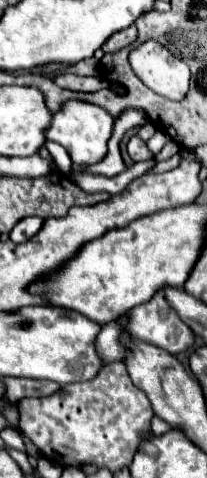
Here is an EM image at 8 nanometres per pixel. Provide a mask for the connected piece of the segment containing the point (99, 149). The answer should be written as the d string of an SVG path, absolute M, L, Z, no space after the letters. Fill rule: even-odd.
M68 99L62 103L60 111L52 115L52 121L50 121L44 135L48 141L60 143L70 153L72 163L92 165L92 163L104 159L106 143L112 135L112 125L114 125L112 115L108 111L104 111L102 107L98 107L94 103L78 101L78 99Z

